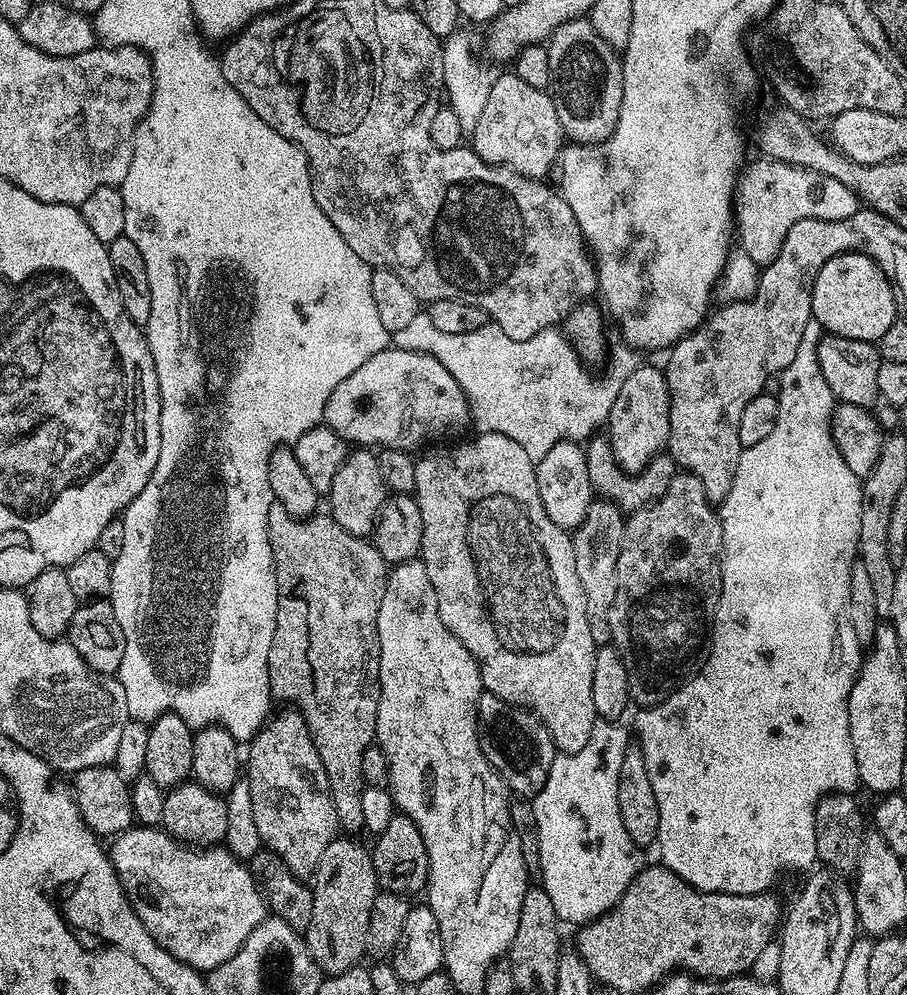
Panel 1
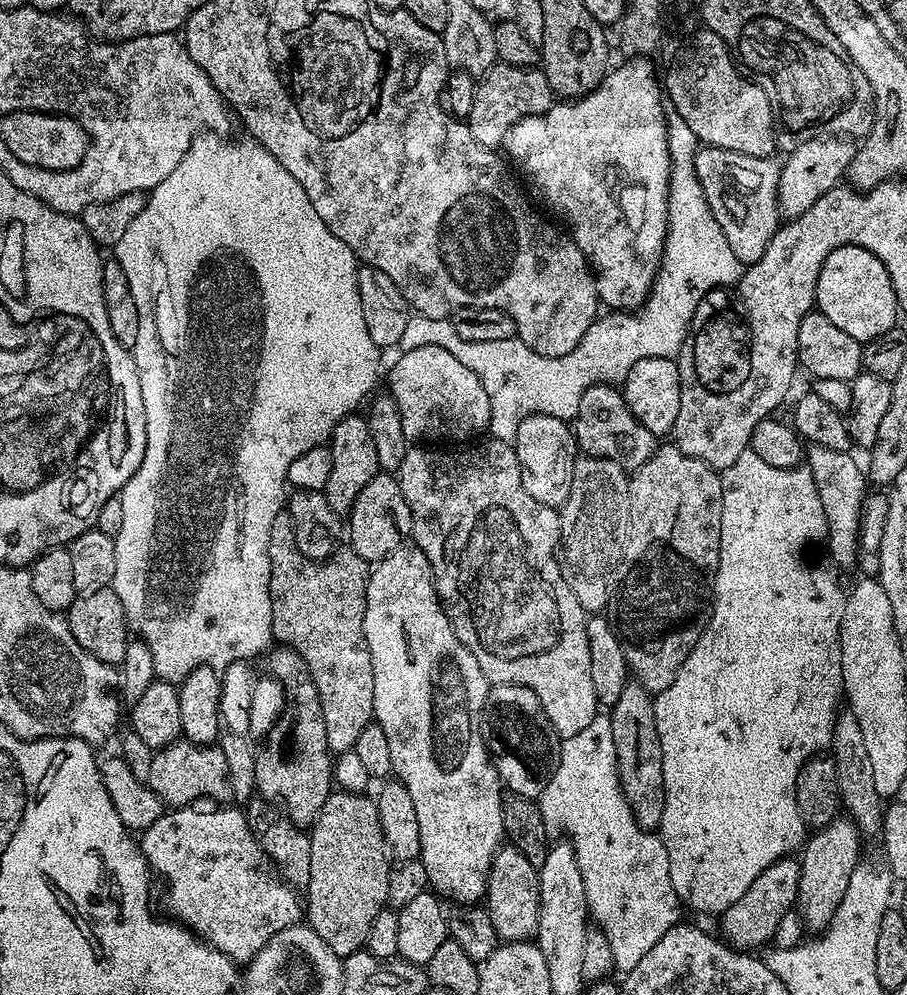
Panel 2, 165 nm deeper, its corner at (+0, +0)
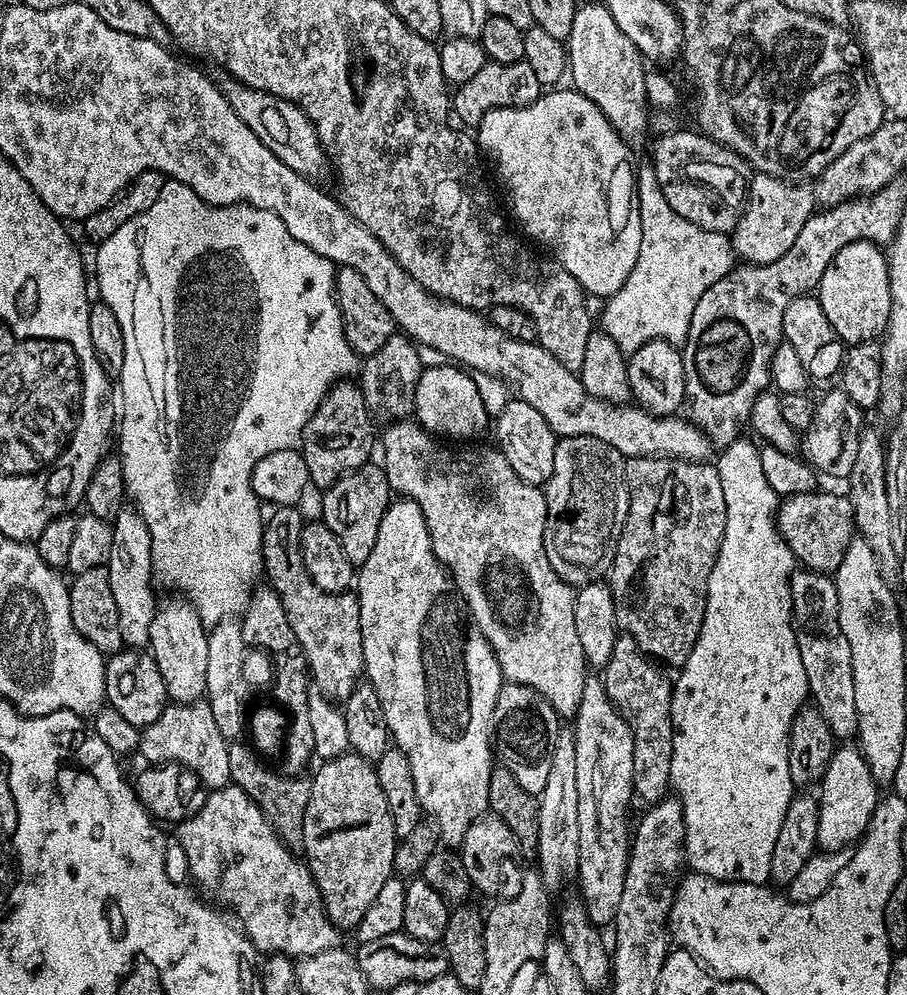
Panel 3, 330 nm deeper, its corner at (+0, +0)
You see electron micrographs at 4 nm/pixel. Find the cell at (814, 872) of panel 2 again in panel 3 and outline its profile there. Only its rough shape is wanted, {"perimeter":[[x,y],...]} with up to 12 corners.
{"perimeter":[[859,747],[818,785],[819,851],[851,849],[880,798]]}

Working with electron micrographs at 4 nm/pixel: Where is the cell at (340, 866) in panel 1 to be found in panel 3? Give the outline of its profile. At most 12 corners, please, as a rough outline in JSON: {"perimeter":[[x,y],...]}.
{"perimeter":[[373,761],[311,777],[302,856],[338,930],[394,876]]}

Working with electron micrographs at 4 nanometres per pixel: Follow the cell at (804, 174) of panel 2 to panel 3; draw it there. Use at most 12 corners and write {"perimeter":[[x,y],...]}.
{"perimeter":[[756,172],[730,233],[744,264],[782,258],[817,211],[804,182]]}

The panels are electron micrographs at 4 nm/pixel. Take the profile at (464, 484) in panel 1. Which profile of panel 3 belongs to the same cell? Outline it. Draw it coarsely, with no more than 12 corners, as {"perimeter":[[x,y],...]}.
{"perimeter":[[415,419],[382,467],[505,681],[575,717],[576,592],[499,447]]}

